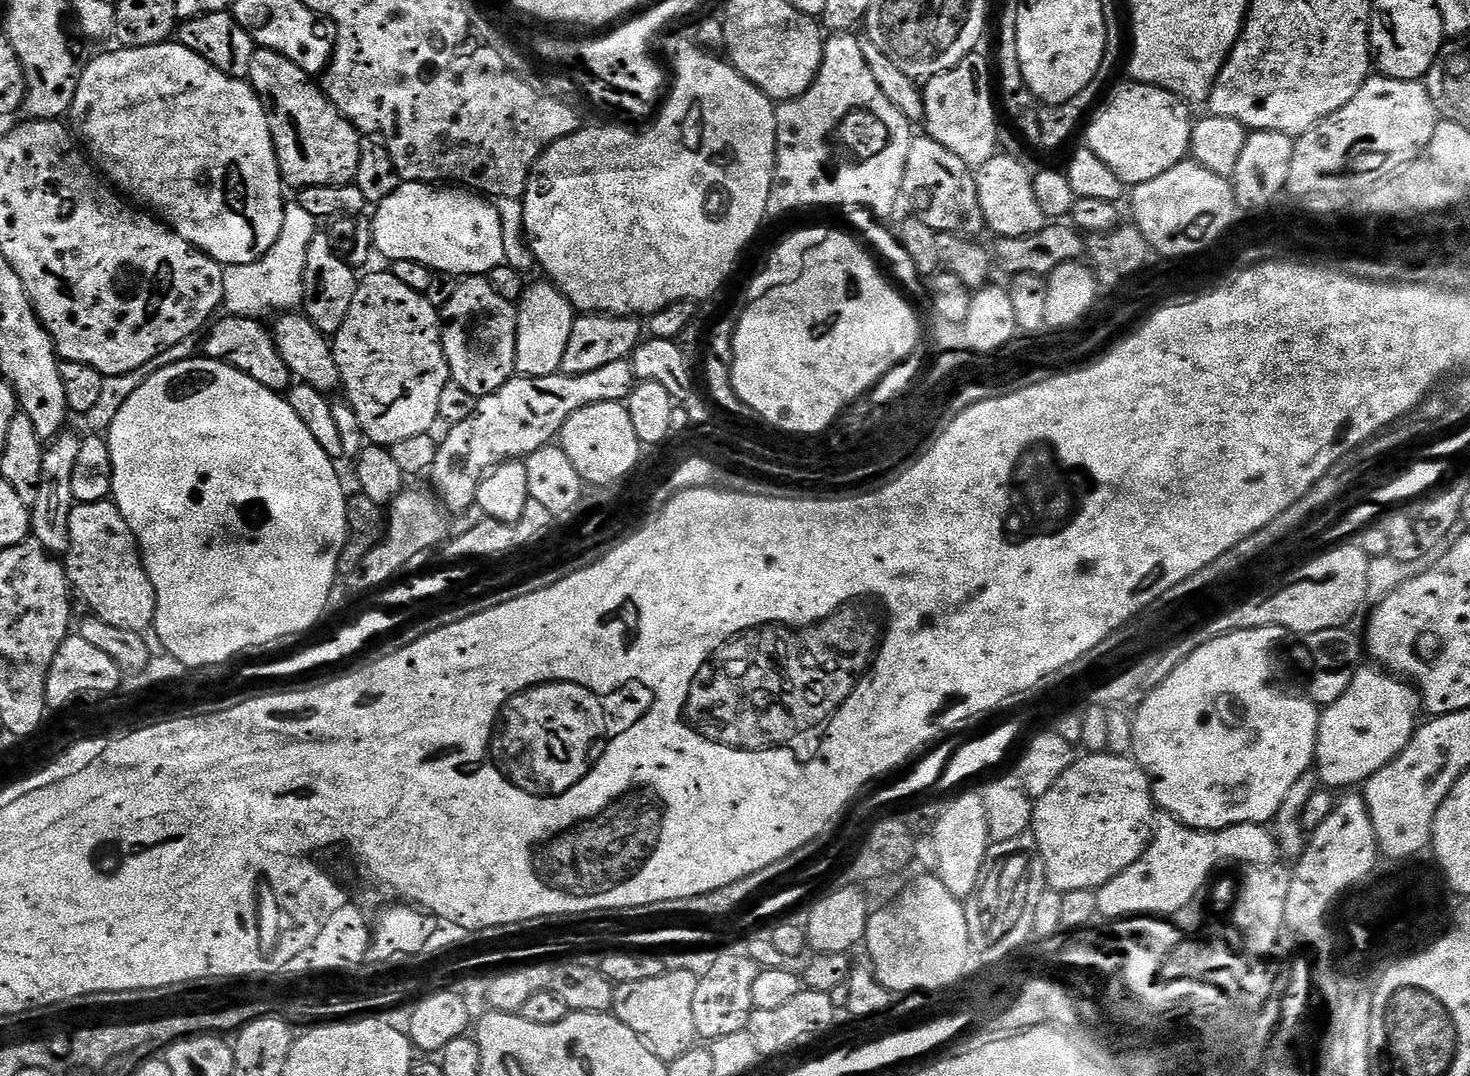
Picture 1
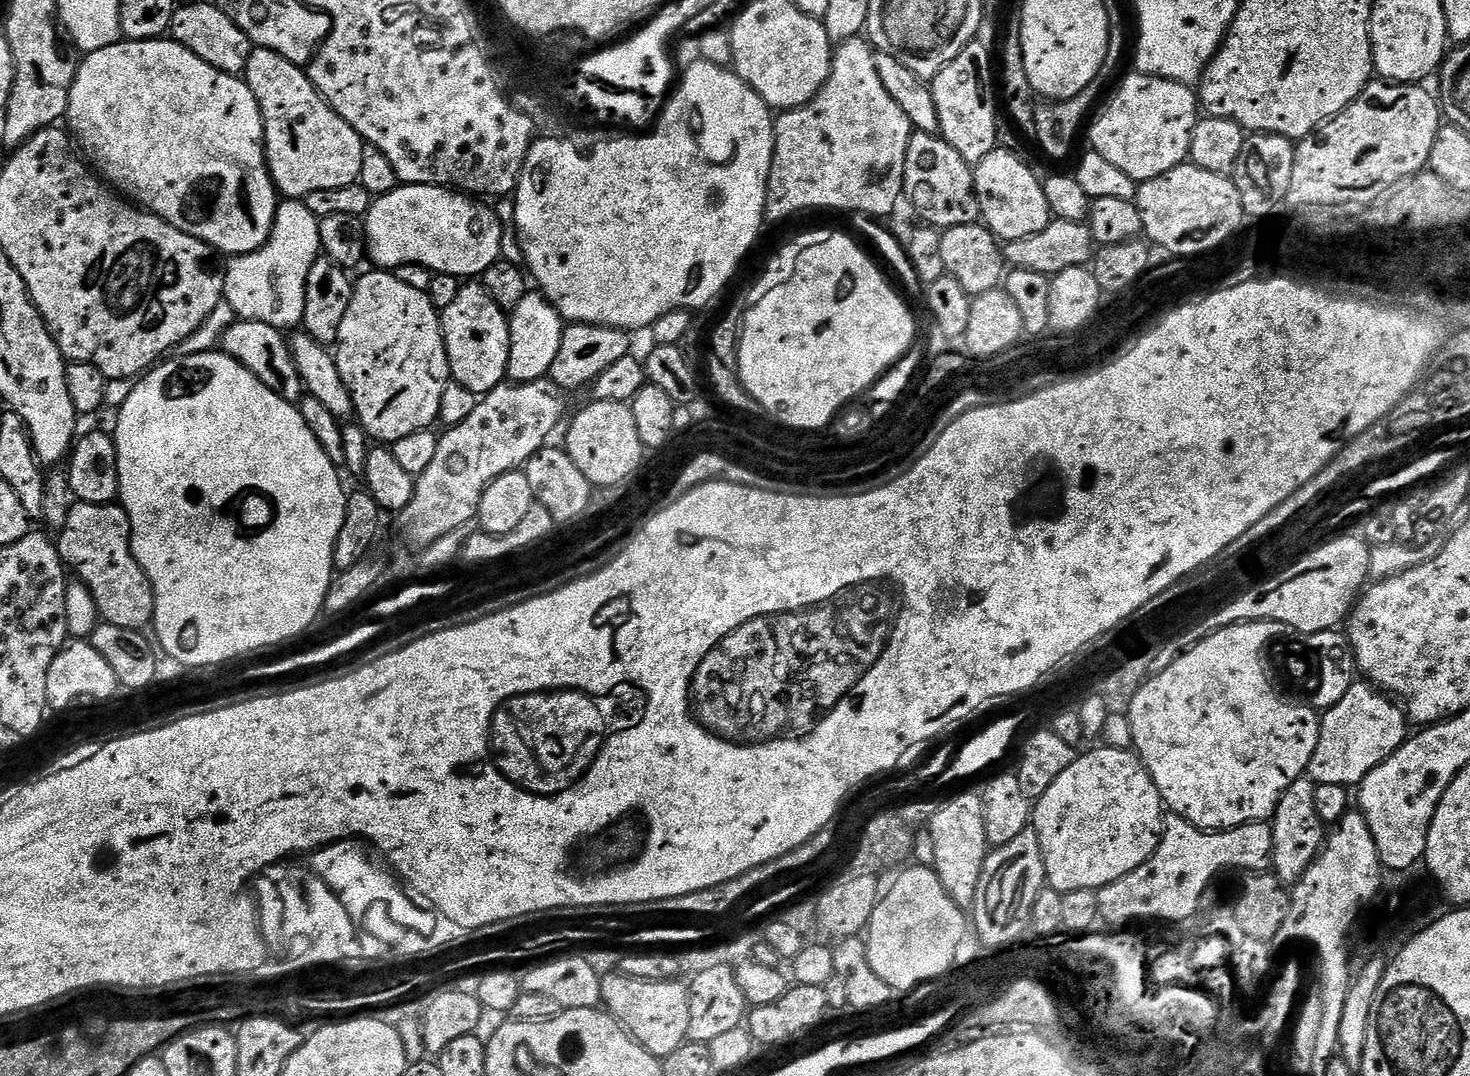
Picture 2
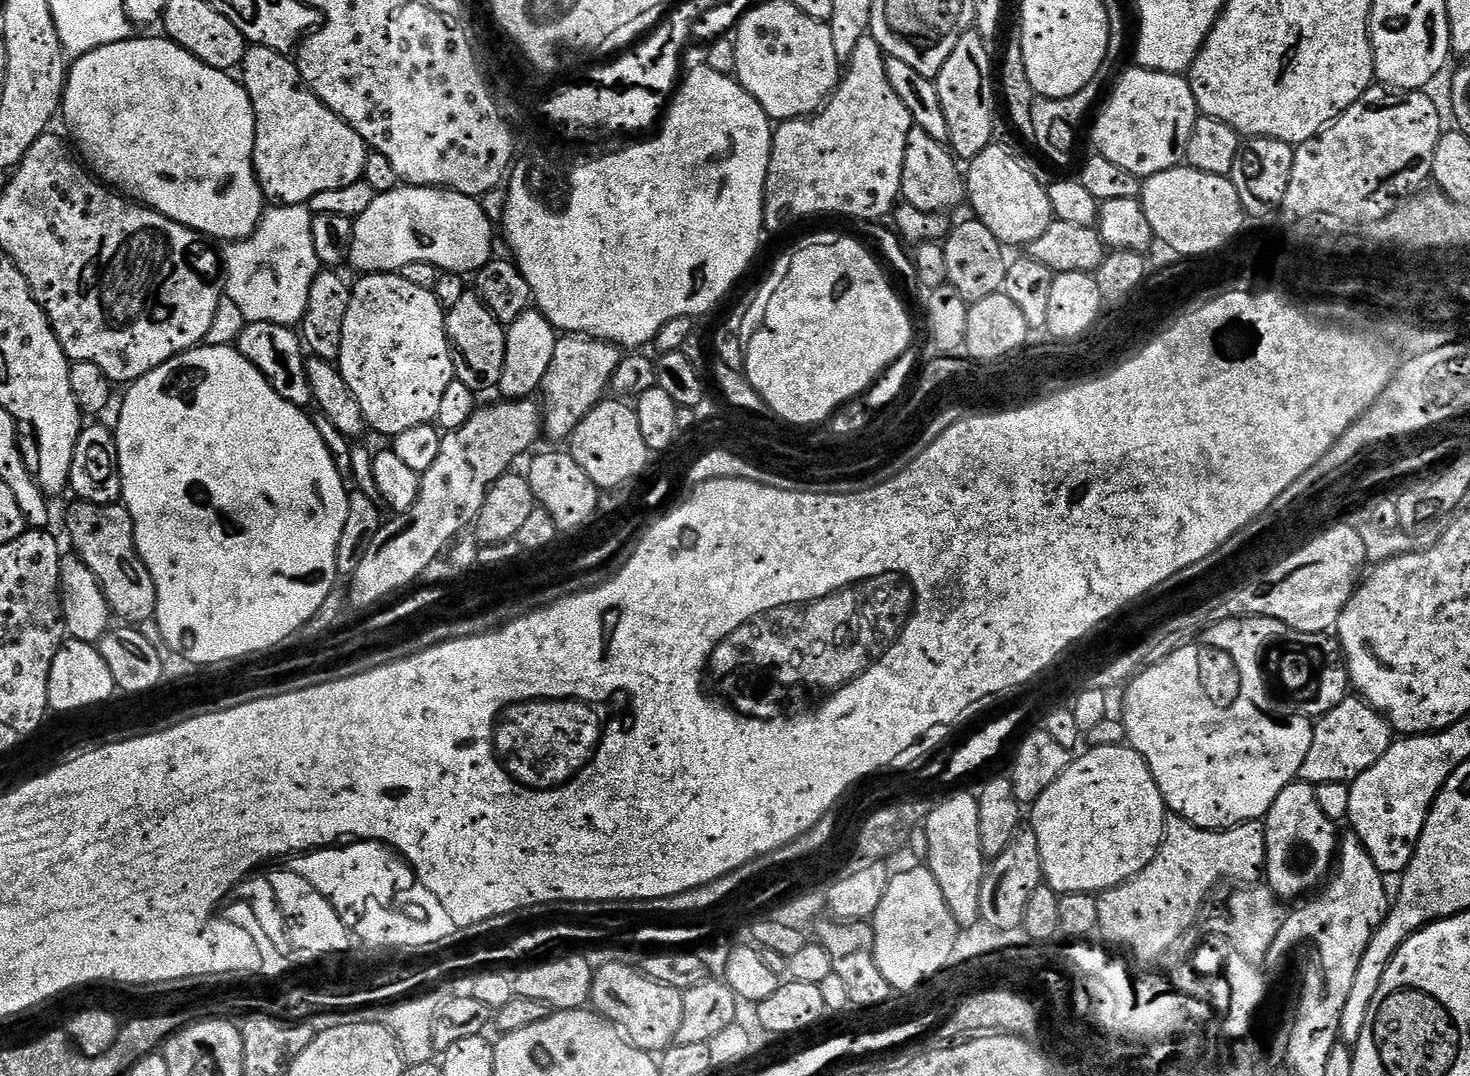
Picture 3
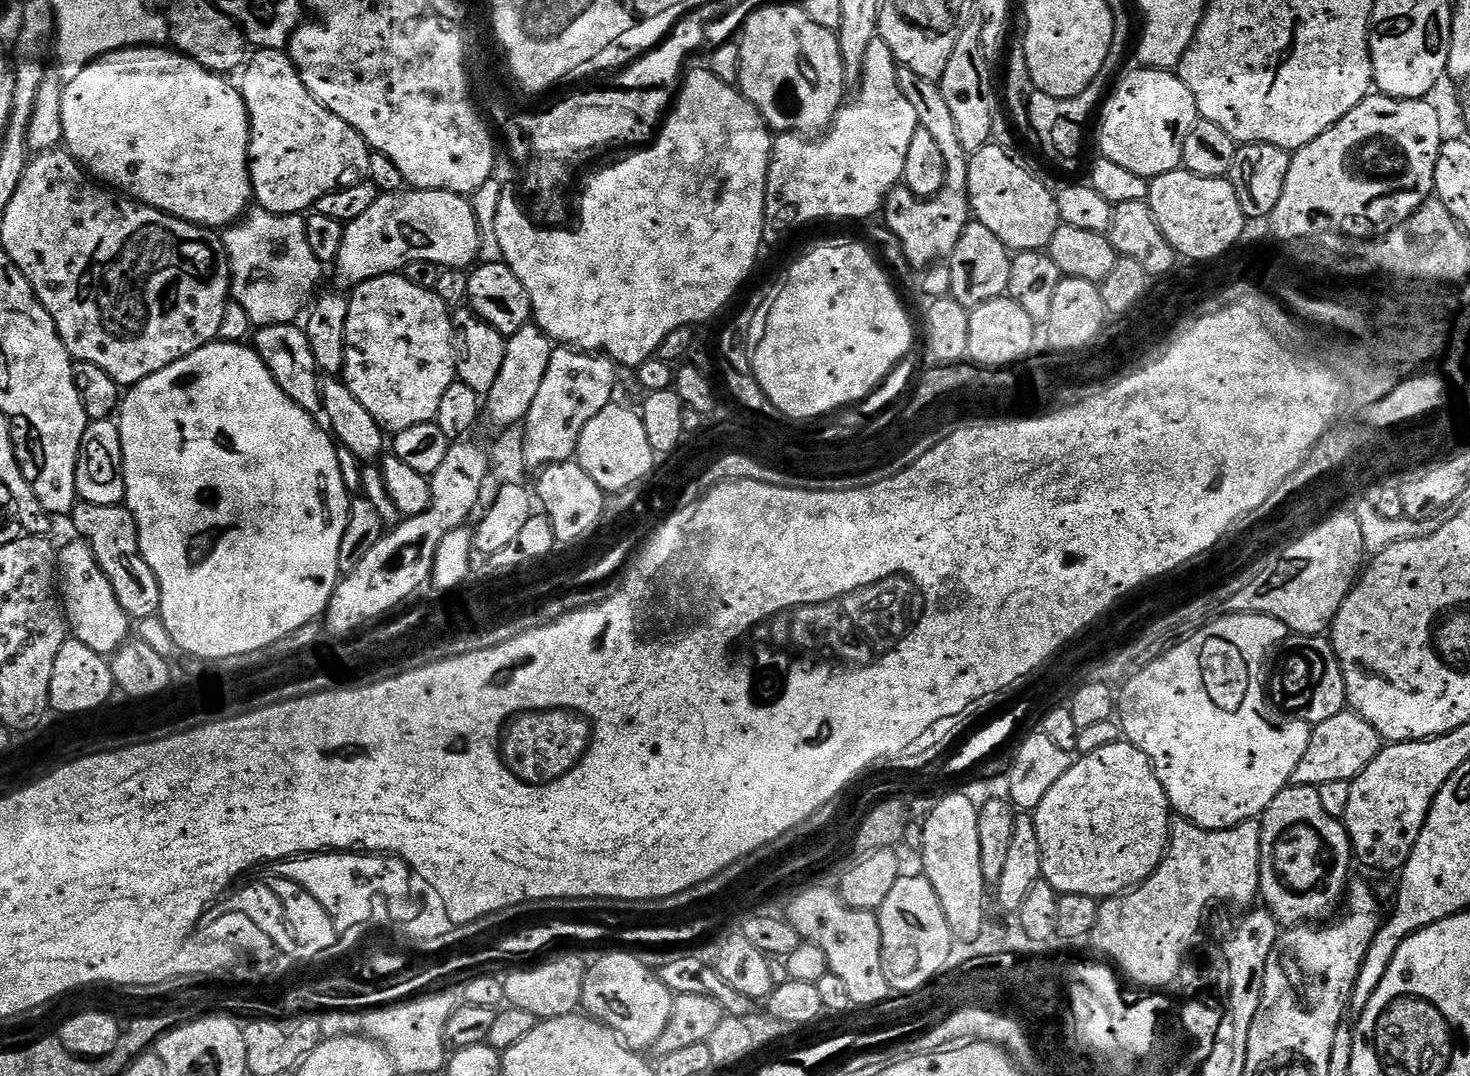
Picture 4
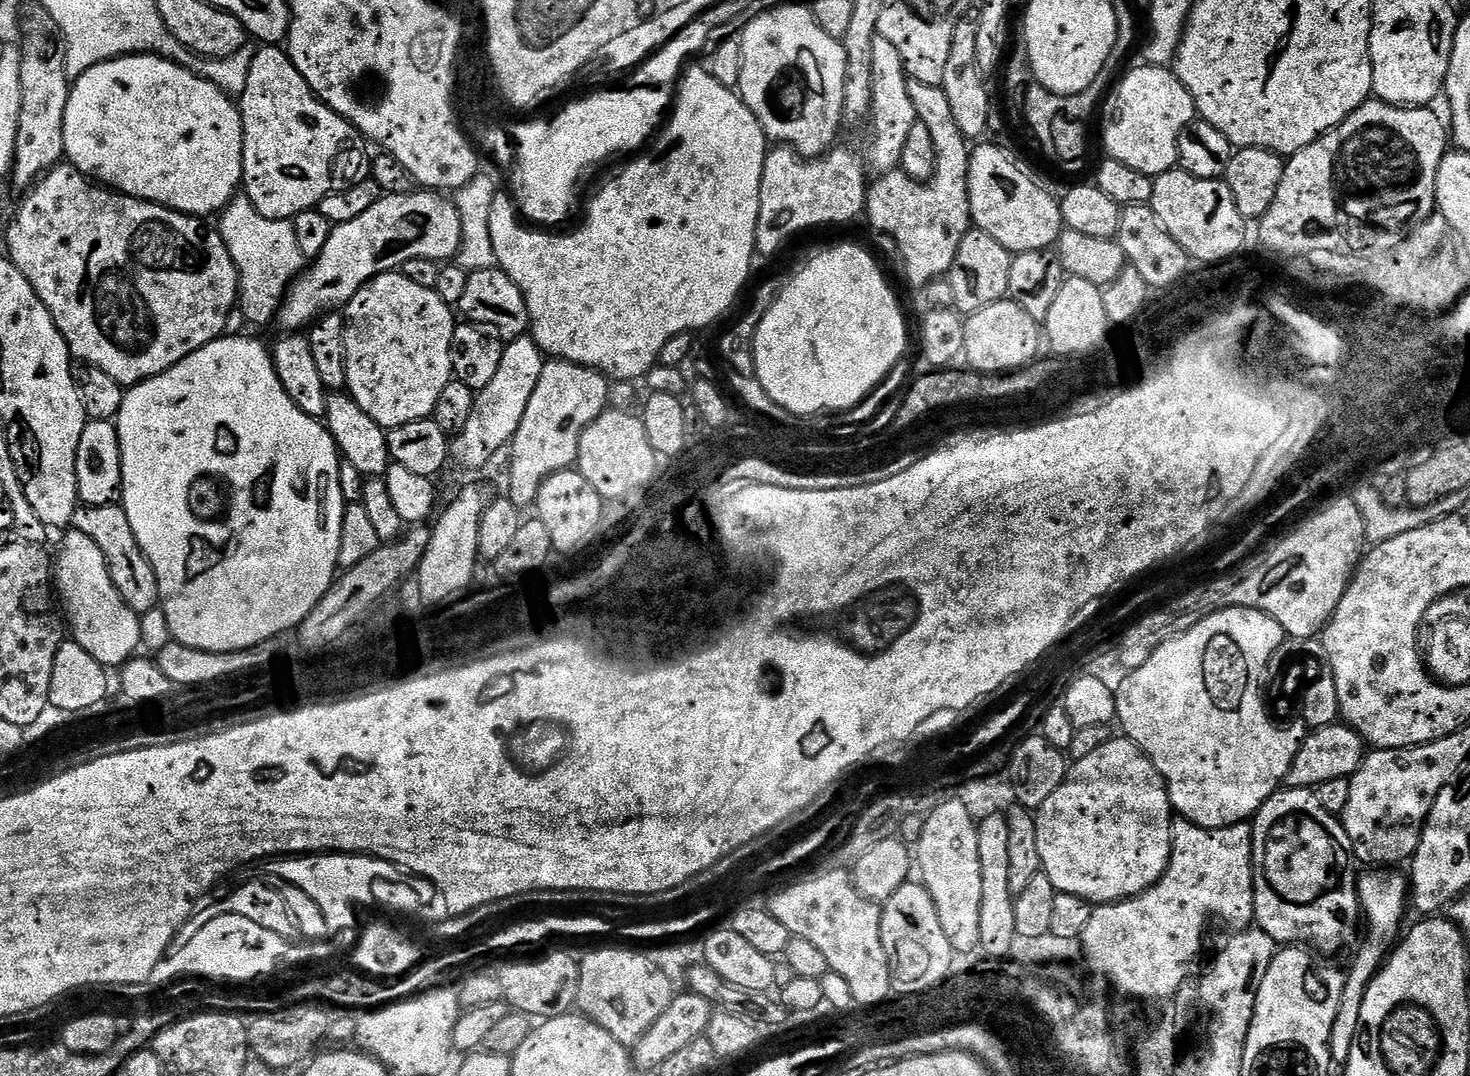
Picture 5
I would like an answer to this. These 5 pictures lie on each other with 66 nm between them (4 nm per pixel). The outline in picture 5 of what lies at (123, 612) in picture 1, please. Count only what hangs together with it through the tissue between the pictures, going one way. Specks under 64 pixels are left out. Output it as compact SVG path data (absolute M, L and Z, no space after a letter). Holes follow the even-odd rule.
M119 503L106 506L80 504L77 507L71 527L94 540L102 550L102 555L109 568L110 578L117 587L118 594L137 614L143 614L160 604L158 578L150 566L144 551L138 546L138 538L134 538L134 530L130 527L130 518L126 518L126 510Z

